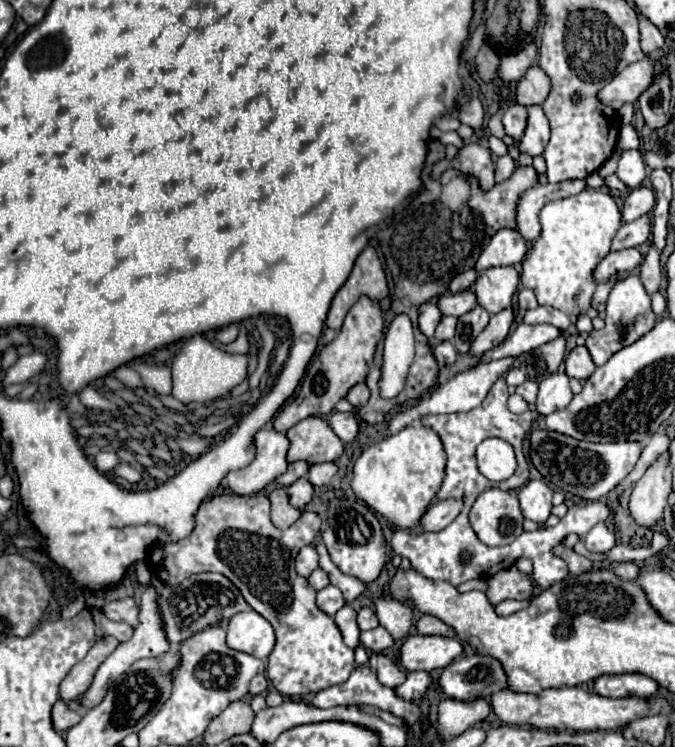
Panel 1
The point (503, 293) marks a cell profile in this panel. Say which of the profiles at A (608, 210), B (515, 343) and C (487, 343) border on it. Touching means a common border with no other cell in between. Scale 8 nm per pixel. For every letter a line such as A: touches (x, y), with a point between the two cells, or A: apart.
A: touches (520, 277)
B: apart
C: touches (501, 310)

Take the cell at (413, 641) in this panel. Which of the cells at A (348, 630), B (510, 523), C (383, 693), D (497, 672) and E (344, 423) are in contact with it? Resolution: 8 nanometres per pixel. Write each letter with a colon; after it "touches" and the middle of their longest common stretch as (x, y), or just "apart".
A: apart
B: apart
C: apart
D: touches (451, 661)
E: apart

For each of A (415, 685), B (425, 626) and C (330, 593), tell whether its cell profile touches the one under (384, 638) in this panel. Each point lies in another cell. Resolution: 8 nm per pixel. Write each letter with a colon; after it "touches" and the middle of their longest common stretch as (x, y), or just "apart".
A: apart
B: apart
C: apart

